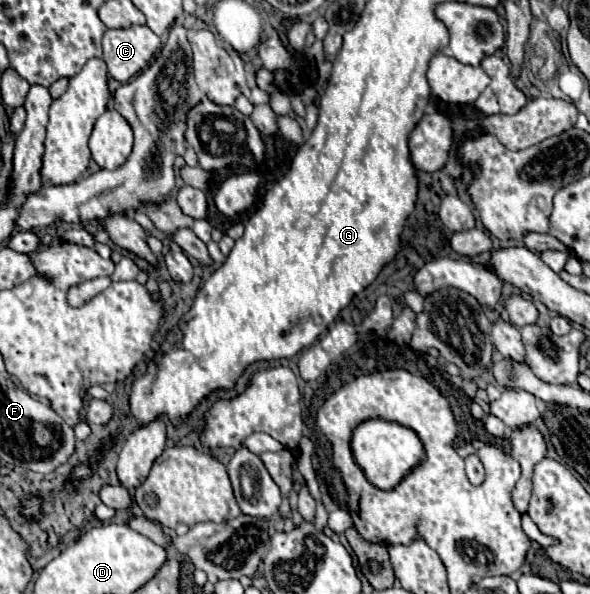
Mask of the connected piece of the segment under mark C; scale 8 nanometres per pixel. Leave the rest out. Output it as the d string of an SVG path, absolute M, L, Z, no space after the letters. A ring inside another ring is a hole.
M147 26L107 30L103 36L103 60L115 80L127 82L147 66L159 46L159 36Z

